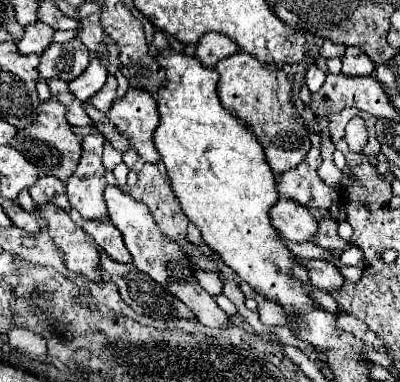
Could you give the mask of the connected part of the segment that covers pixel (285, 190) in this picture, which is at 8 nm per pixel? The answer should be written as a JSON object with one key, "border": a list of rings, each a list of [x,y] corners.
{"border":[[[311,125],[309,139],[309,153],[305,155],[301,165],[297,165],[297,169],[289,169],[279,177],[277,189],[281,197],[297,201],[307,209],[329,211],[331,205],[339,199],[339,195],[337,189],[329,187],[317,173],[317,167],[321,165],[321,137],[317,125]]]}

